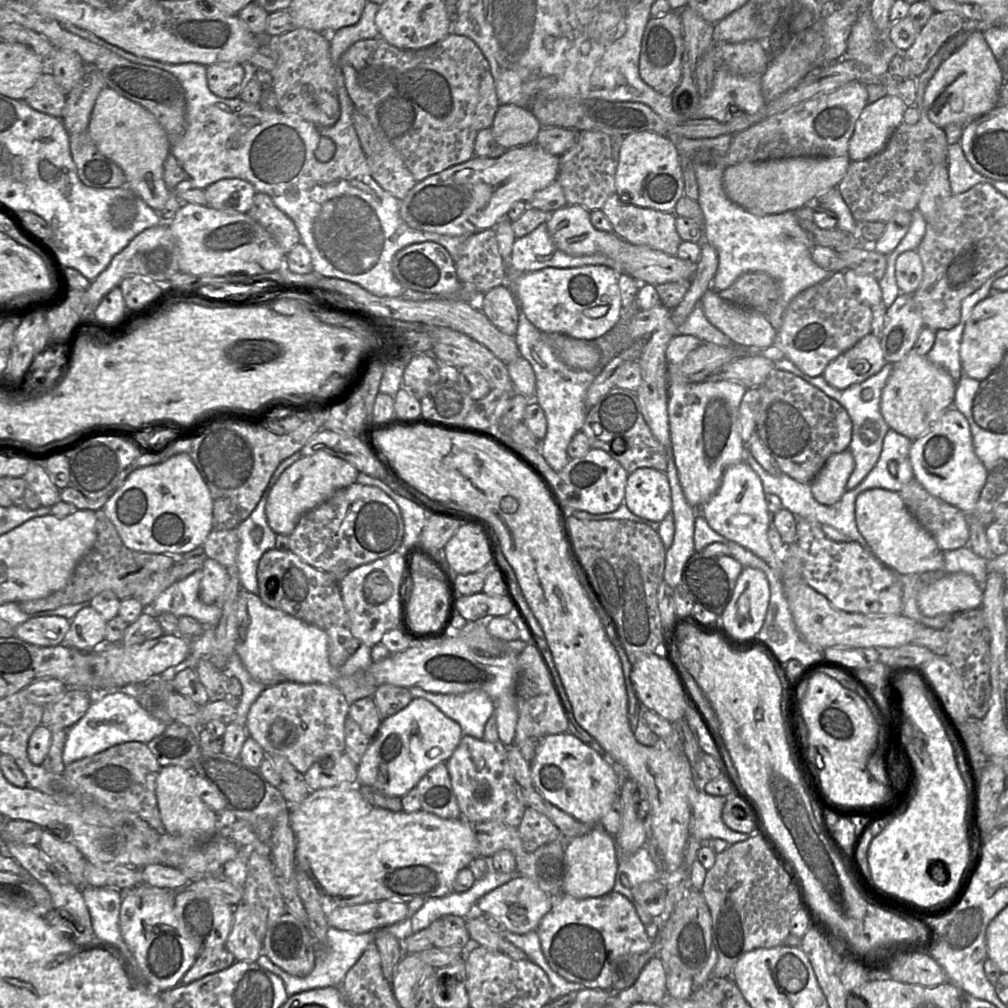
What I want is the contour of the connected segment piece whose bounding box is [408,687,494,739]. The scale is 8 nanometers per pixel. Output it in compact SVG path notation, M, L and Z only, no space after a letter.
M420 687L408 689L412 698L427 699L456 721L464 735L483 739L485 724L494 714L494 702L486 692L472 690L461 694L441 694L428 692Z

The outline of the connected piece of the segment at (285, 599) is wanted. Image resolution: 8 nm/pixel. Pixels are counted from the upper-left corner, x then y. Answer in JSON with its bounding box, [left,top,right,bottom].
[257,549,361,669]

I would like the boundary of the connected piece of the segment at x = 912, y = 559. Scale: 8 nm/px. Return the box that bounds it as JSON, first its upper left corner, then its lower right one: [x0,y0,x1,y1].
[855,488,945,575]

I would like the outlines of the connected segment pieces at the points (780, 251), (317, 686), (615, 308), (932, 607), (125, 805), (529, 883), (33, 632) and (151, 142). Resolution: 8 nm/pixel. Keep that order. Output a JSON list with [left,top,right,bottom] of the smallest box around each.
[[671,135,832,332],[245,682,349,774],[494,218,623,340],[917,573,984,617],[63,742,167,834],[475,875,552,934],[15,616,70,647],[87,87,171,211]]

